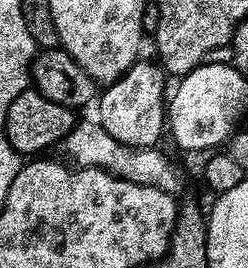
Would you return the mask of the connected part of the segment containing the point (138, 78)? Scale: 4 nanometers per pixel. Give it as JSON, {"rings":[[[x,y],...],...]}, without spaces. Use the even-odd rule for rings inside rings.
{"rings":[[[136,61],[116,83],[108,83],[102,88],[97,99],[99,115],[97,121],[121,145],[134,147],[153,147],[165,135],[165,124],[168,122],[168,104],[163,97],[163,79],[165,72],[158,62],[143,63]]]}

